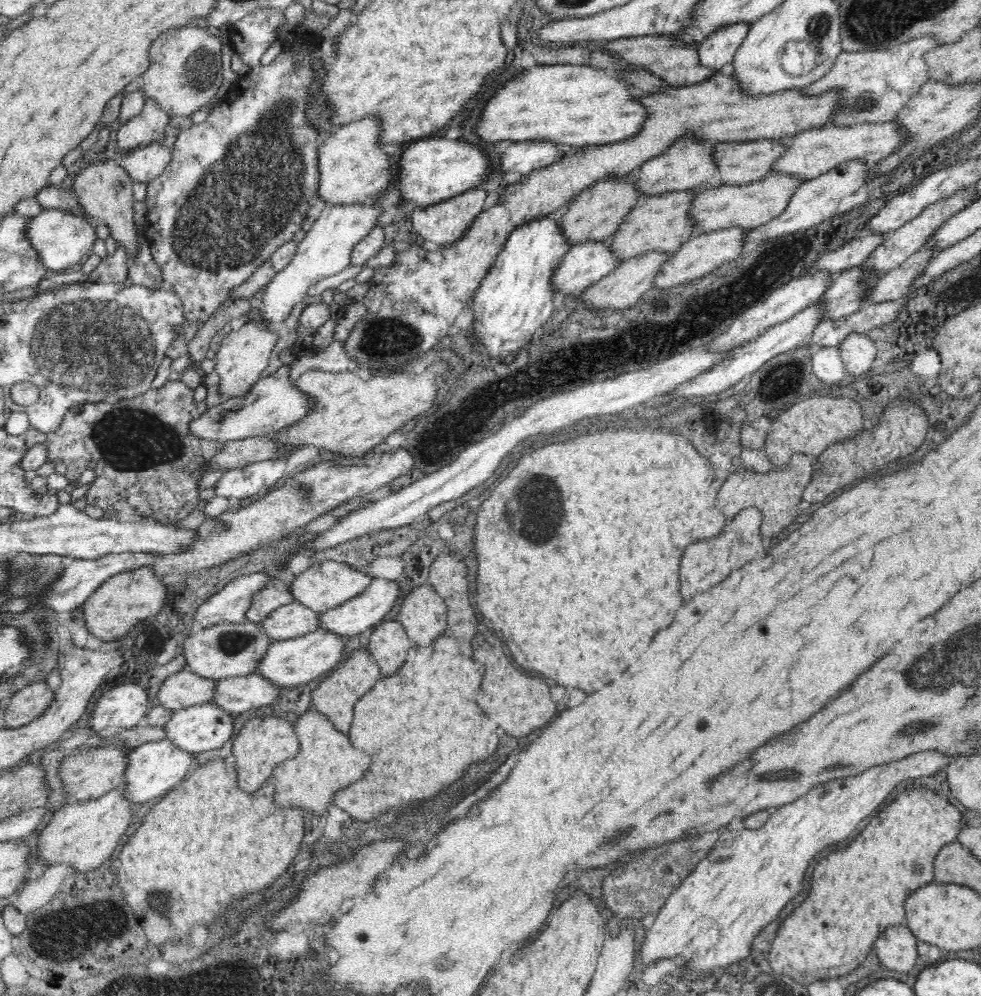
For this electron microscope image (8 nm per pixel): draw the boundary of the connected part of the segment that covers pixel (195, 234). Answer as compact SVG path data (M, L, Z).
M287 41L286 49L282 54L273 60L268 66L258 63L253 64L253 69L235 82L227 95L219 99L208 117L199 124L191 124L188 130L180 130L176 142L172 148L172 160L165 166L164 172L160 173L153 181L146 184L145 205L147 206L146 226L150 226L150 234L145 237L150 245L152 257L162 269L162 279L165 286L169 287L182 301L183 316L188 322L197 324L205 323L222 304L228 300L228 294L236 286L240 286L259 266L262 266L270 255L284 243L292 241L292 237L301 229L307 211L314 203L313 194L315 186L319 183L319 170L317 170L317 148L324 135L318 132L306 118L306 106L308 106L310 84L316 80L316 74L312 70L311 52L297 54L290 51L290 48L297 41L291 44Z

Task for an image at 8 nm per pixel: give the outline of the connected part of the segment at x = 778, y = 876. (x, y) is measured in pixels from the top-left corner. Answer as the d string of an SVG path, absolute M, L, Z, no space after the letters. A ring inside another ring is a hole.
M942 750L910 753L902 757L902 760L874 765L856 776L820 783L795 801L771 809L769 819L758 829L724 831L715 841L708 856L695 865L660 907L652 927L645 934L640 951L643 964L649 967L660 960L675 957L678 963L682 963L680 967L686 966L686 972L680 972L684 979L696 980L707 973L718 974L720 970L742 960L744 956L748 956L754 937L802 890L810 860L818 852L850 836L858 828L858 824L882 804L899 782L921 776L935 778L942 766L949 765L952 760Z

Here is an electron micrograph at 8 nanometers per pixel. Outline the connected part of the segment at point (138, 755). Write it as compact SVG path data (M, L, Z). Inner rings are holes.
M166 738L150 741L133 748L127 756L124 782L121 785L123 796L135 804L147 804L149 801L164 796L186 778L191 766L193 754L179 750Z

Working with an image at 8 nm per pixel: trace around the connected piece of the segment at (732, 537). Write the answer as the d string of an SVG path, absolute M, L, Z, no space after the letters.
M750 505L736 513L734 520L727 520L724 530L710 540L700 540L690 544L680 560L680 592L688 600L698 592L704 592L724 580L732 568L740 568L740 564L746 562L750 556L764 556L764 546L762 546L761 521L763 520L761 510Z

